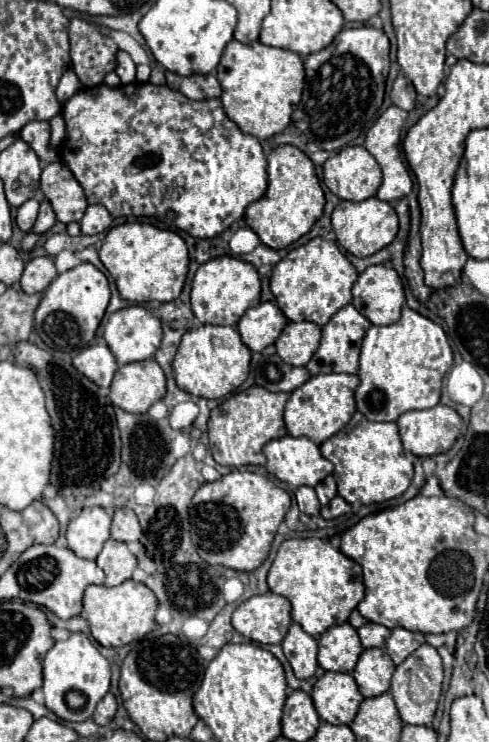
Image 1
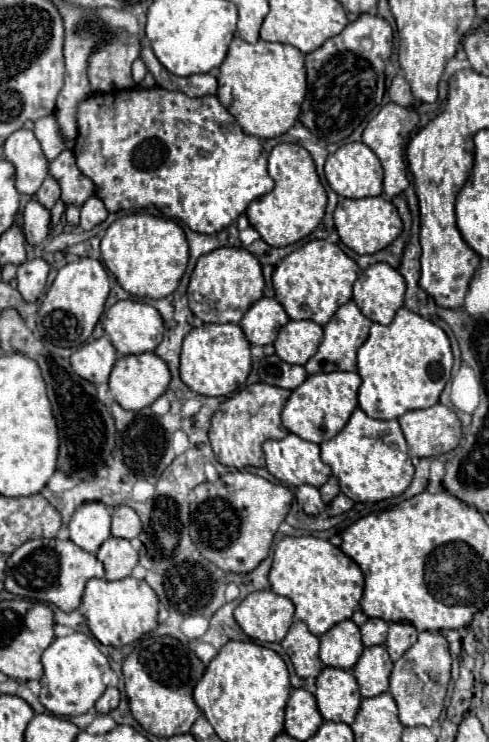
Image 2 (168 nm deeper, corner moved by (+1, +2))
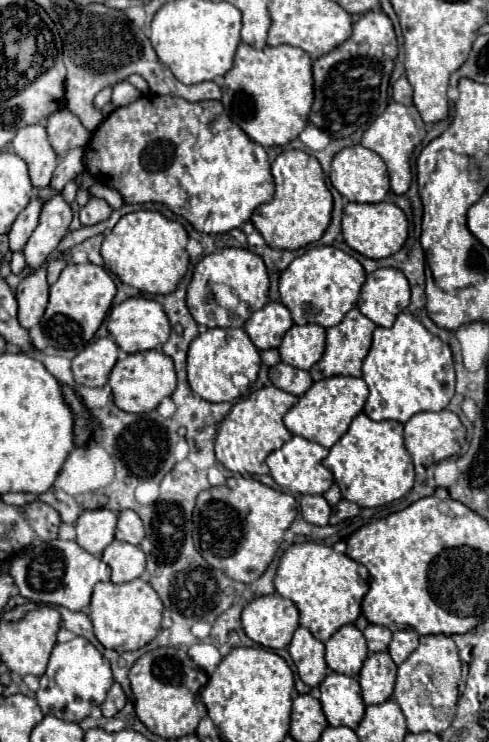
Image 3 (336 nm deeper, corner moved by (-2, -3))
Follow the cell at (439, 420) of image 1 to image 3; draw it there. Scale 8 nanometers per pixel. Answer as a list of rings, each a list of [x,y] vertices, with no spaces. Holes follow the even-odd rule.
[[[450,410],[440,412],[418,412],[404,424],[404,444],[412,454],[414,464],[432,466],[444,458],[456,456],[464,444],[466,428],[462,426],[460,418]]]

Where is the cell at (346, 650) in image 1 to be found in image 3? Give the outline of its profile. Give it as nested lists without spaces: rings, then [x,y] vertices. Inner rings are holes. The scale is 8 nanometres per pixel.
[[[354,624],[342,626],[326,642],[326,664],[334,672],[346,676],[358,676],[366,656],[368,656],[366,638]]]

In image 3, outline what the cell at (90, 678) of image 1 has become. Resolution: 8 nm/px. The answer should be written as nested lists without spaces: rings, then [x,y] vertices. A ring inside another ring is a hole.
[[[76,636],[70,642],[54,646],[48,660],[48,668],[40,678],[40,690],[36,692],[36,700],[44,714],[52,714],[68,722],[78,722],[90,716],[94,706],[100,706],[104,702],[112,682],[114,680],[110,662],[98,652],[94,644],[90,644],[82,636]]]

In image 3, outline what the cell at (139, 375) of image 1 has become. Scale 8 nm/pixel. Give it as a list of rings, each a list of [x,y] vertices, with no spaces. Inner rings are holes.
[[[148,350],[138,354],[128,354],[116,362],[110,372],[110,382],[114,402],[124,412],[148,412],[154,410],[166,396],[170,396],[176,388],[176,374],[172,358],[164,356],[160,350]]]

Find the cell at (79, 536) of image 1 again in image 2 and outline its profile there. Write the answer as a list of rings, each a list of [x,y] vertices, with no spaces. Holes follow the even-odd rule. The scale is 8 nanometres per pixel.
[[[83,503],[71,517],[69,531],[71,541],[85,549],[87,553],[97,553],[97,549],[111,537],[109,531],[111,515],[103,503]]]

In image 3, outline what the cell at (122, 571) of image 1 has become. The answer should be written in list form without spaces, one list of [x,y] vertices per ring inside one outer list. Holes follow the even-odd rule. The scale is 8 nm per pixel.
[[[114,540],[102,554],[102,560],[112,568],[112,582],[124,584],[138,578],[144,572],[146,556],[144,552],[128,542]]]

